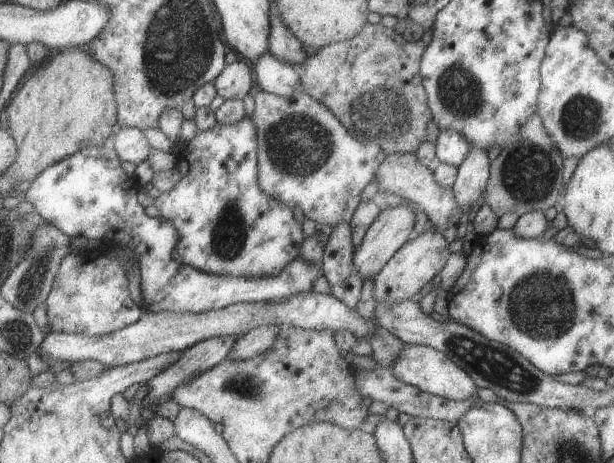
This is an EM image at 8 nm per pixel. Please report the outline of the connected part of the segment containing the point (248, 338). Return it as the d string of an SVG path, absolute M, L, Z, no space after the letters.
M265 325L265 327L253 329L253 331L240 337L236 347L233 347L229 359L243 361L265 353L275 343L279 333L280 327L277 325L271 325L271 327Z

